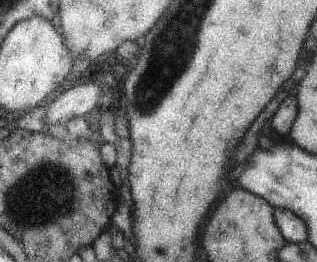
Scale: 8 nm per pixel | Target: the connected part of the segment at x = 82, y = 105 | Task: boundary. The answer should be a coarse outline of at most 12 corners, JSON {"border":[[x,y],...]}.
{"border":[[71,86],[50,101],[44,125],[87,116],[104,87]]}

